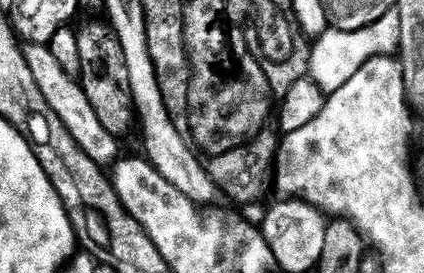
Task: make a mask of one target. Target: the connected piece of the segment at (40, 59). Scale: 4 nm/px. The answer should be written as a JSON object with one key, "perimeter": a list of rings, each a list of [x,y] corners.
{"perimeter":[[[29,44],[23,50],[23,55],[45,101],[47,101],[49,110],[65,125],[73,139],[77,141],[77,145],[99,165],[106,165],[106,162],[110,160],[113,162],[117,158],[117,140],[102,129],[101,122],[98,121],[97,114],[94,113],[93,106],[90,105],[83,87],[61,67],[52,55],[49,46]]]}

